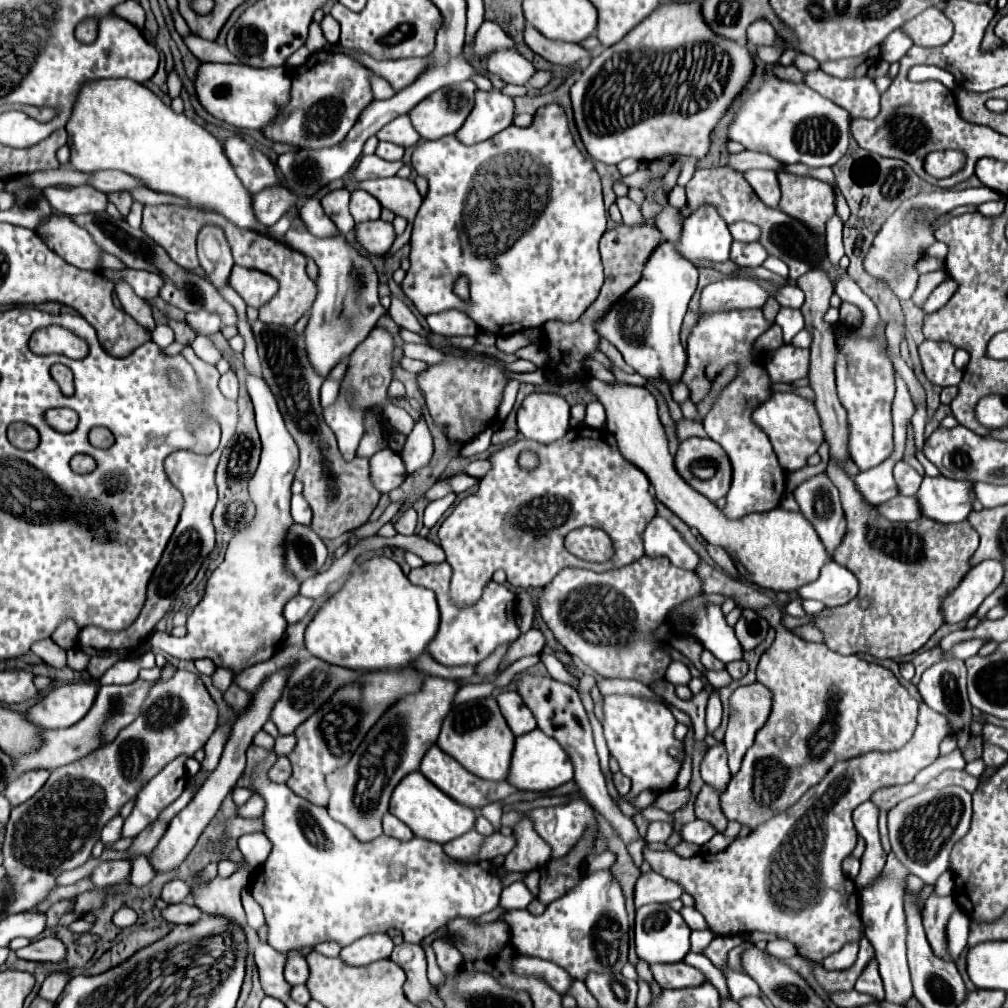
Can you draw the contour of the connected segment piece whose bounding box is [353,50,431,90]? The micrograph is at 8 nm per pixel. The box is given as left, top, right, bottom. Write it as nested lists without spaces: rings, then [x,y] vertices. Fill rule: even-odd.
[[[353,50],[353,56],[367,68],[371,68],[375,74],[385,78],[395,90],[405,88],[411,84],[425,68],[431,64],[431,58],[405,58],[405,60],[375,60],[373,56],[367,56],[367,52]]]

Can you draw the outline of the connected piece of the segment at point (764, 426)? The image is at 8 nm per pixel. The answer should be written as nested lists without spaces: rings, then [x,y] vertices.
[[[795,392],[771,394],[763,404],[757,406],[757,410],[753,410],[753,422],[769,436],[781,468],[789,472],[807,466],[807,458],[813,456],[819,450],[819,446],[825,442],[815,402]]]

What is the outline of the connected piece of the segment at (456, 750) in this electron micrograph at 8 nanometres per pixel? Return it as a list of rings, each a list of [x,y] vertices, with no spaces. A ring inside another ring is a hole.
[[[487,696],[487,698],[479,698],[479,700],[471,700],[471,702],[453,706],[443,720],[441,734],[437,738],[437,746],[443,752],[447,752],[449,756],[453,756],[471,774],[483,780],[505,782],[509,776],[515,736],[509,730],[499,710],[497,700],[493,696]]]

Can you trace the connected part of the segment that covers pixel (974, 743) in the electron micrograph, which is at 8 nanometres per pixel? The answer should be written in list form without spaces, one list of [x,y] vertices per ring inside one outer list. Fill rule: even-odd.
[[[971,734],[971,740],[969,740],[967,748],[963,750],[965,760],[975,760],[975,758],[981,758],[981,752],[983,752],[983,740],[981,740],[981,736]]]

